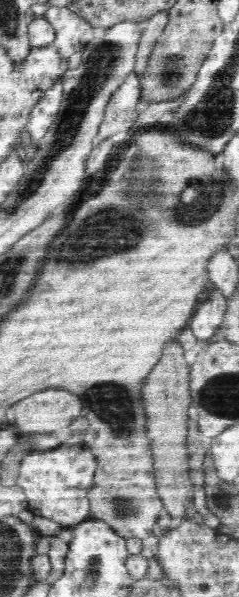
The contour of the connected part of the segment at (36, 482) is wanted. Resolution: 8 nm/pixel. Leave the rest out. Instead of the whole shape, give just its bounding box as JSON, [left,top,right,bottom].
[18,446,96,526]

